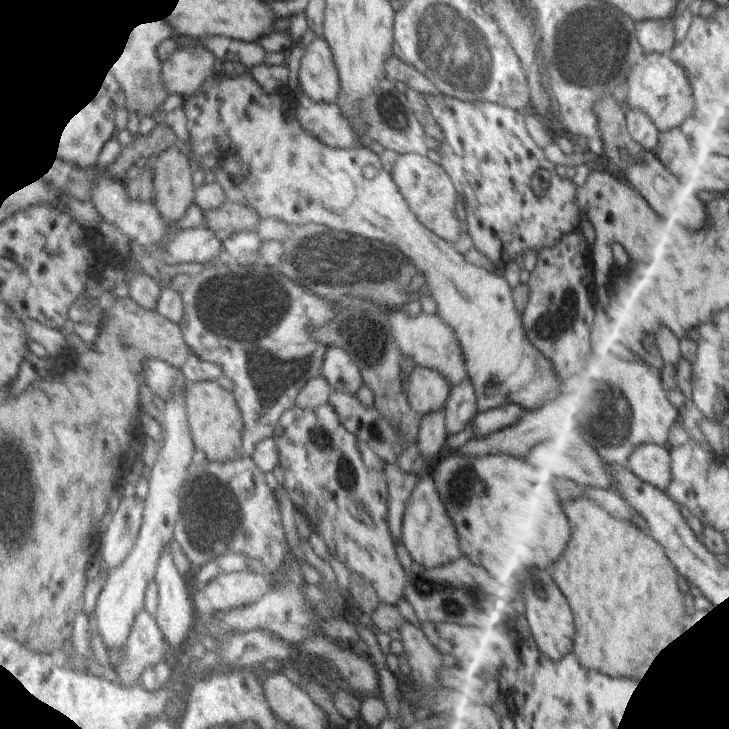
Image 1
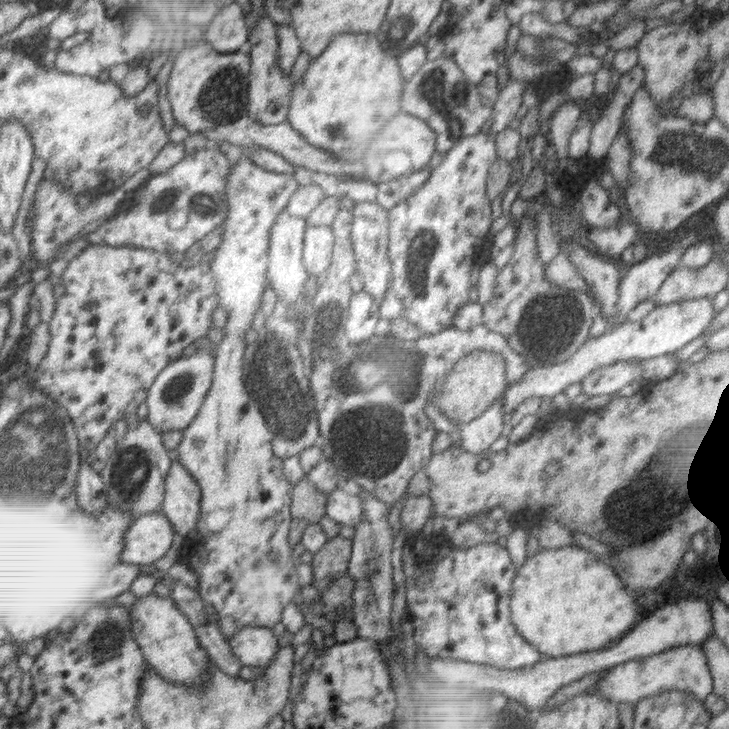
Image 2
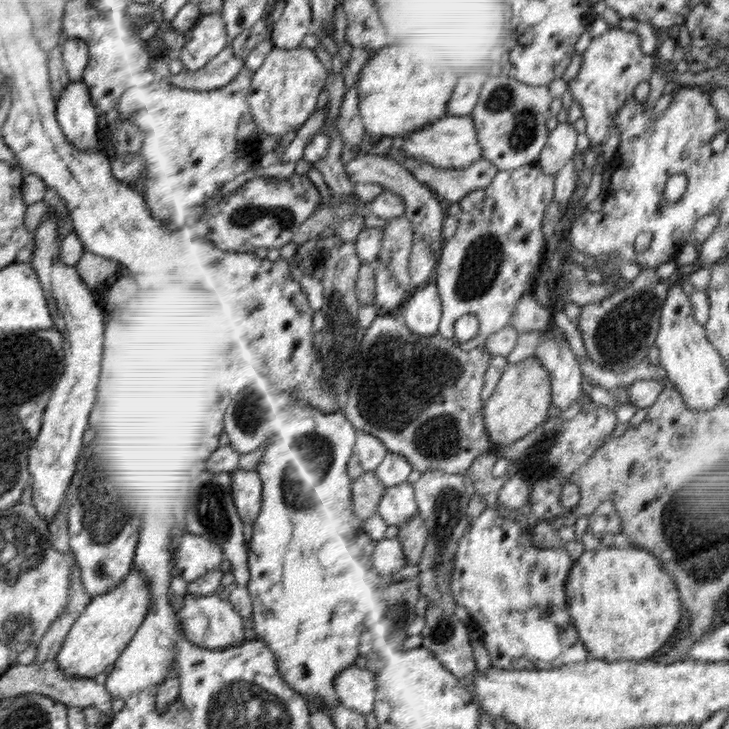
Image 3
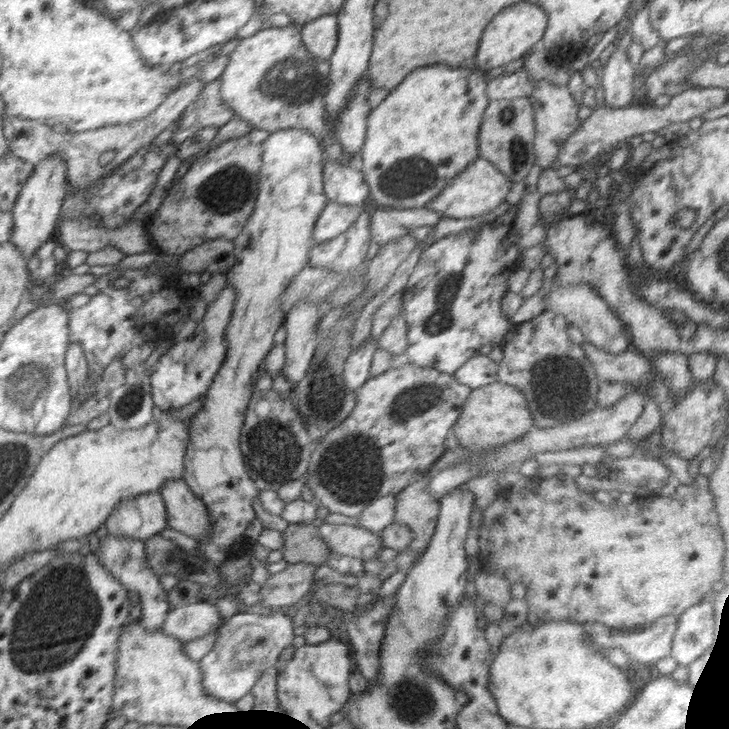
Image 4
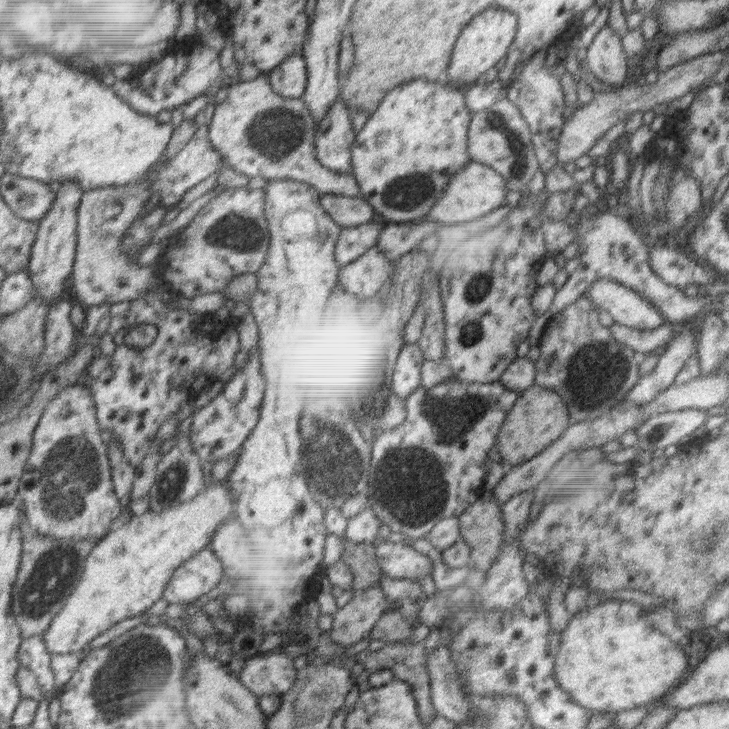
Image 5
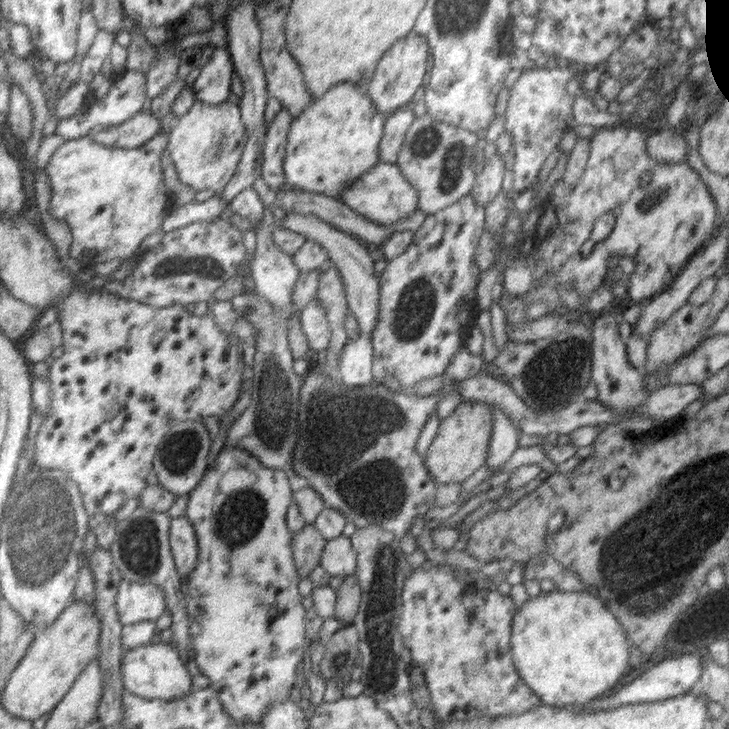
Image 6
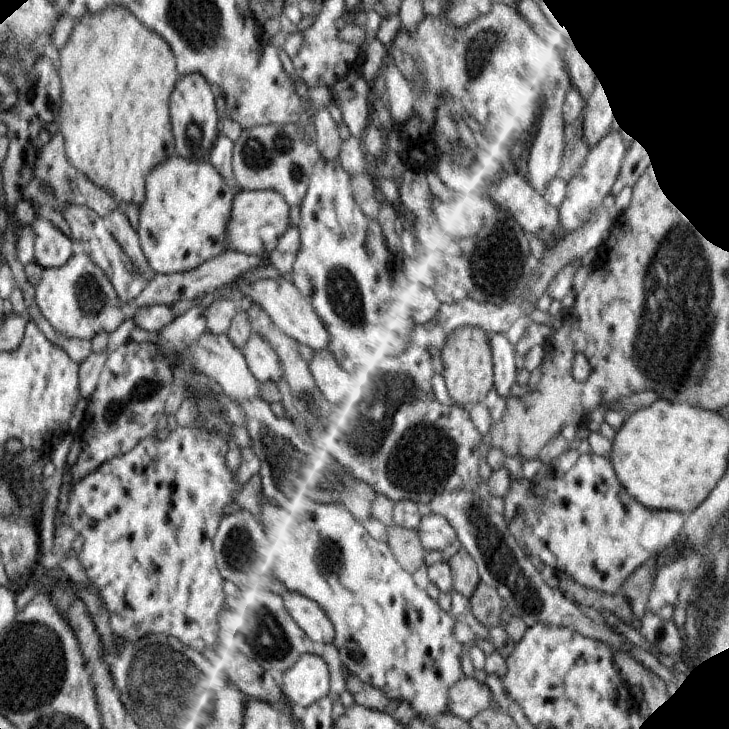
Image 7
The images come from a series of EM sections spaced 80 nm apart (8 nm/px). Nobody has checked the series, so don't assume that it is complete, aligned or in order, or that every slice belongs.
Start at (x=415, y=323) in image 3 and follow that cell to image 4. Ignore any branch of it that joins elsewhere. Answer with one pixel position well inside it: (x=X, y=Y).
(x=357, y=374)

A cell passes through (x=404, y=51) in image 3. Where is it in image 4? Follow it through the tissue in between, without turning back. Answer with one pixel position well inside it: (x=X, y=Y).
(x=425, y=133)

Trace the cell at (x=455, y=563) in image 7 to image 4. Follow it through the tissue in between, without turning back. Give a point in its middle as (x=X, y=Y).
(x=290, y=584)

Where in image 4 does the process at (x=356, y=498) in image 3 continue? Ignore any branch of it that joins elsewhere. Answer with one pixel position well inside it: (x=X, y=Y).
(x=302, y=545)

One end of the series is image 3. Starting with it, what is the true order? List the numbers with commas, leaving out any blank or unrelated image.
3, 6, 7, 2, 1, 5, 4

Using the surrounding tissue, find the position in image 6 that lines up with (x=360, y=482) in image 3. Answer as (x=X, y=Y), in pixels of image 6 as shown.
(x=295, y=534)

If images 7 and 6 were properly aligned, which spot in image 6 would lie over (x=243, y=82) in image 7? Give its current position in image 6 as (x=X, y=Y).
(x=460, y=71)

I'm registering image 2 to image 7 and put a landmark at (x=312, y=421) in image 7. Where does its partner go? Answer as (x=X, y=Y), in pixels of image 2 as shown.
(x=317, y=336)

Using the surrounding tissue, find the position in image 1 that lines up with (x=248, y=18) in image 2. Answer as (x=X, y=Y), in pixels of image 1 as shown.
(x=650, y=488)

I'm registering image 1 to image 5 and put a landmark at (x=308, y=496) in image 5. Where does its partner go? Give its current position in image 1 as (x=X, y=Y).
(x=312, y=219)

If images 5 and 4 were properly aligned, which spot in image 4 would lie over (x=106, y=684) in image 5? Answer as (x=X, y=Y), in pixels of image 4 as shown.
(x=28, y=630)

